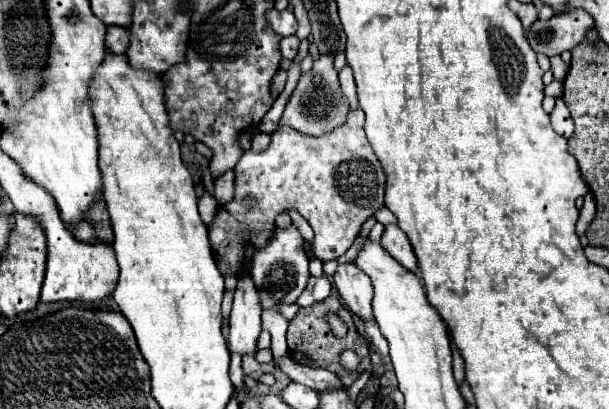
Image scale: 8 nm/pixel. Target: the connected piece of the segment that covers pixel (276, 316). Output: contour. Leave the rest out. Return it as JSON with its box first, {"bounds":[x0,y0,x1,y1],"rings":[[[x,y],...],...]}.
{"bounds":[263,308,289,358],"rings":[[[277,308],[263,310],[263,328],[267,328],[271,332],[275,358],[281,358],[287,352],[287,342],[285,342],[287,326],[289,326],[289,320]]]}

